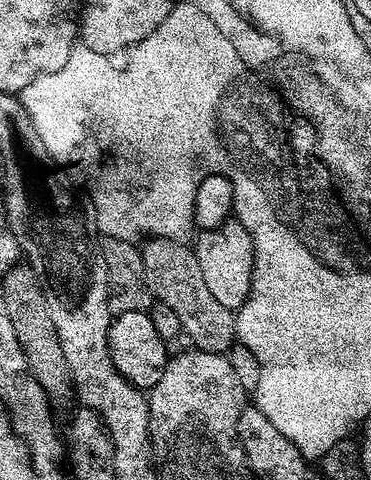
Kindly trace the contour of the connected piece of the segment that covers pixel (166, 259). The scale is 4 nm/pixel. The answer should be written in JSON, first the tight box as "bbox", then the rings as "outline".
{"bbox":[141,237,238,355],"outline":[[[150,237],[141,244],[144,273],[150,292],[157,302],[175,310],[176,317],[180,317],[182,335],[190,338],[197,350],[226,355],[238,338],[235,312],[212,297],[204,283],[195,248],[190,245],[185,247],[182,243],[185,242],[178,237]]]}

